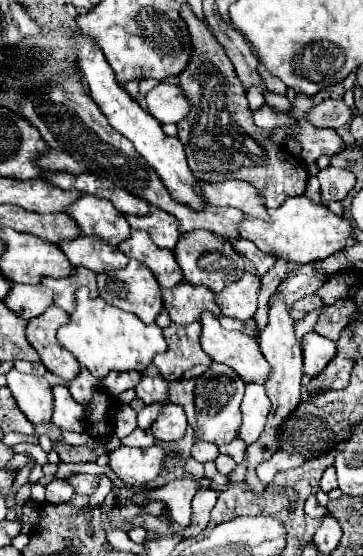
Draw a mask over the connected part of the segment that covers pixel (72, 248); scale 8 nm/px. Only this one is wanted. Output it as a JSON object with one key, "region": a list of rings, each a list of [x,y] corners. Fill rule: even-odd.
{"region":[[[79,235],[77,239],[59,241],[57,245],[75,267],[83,265],[93,273],[119,269],[119,267],[125,267],[129,261],[127,255],[123,255],[123,251],[119,251],[115,245],[103,243],[103,239],[95,235],[93,237]]]}

